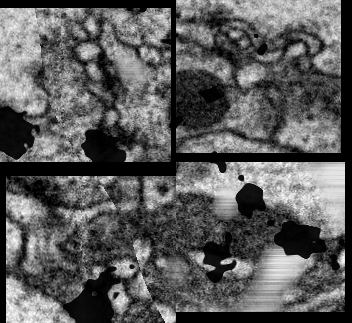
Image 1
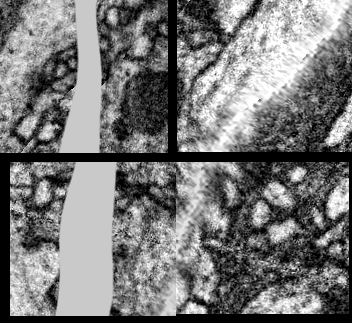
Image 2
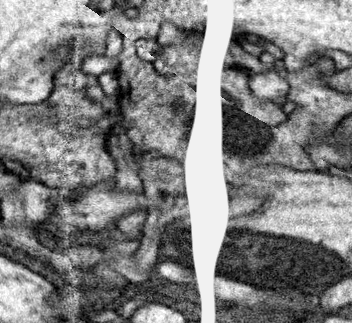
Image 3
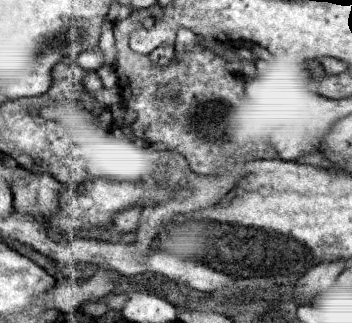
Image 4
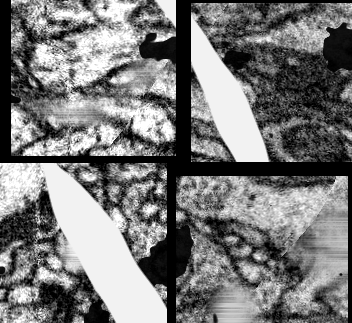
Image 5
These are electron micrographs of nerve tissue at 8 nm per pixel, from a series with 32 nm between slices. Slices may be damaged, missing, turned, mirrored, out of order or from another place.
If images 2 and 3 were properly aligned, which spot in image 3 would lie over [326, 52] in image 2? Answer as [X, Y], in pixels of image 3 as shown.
[313, 265]

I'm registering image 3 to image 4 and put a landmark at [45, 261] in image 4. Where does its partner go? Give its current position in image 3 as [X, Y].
[41, 267]

